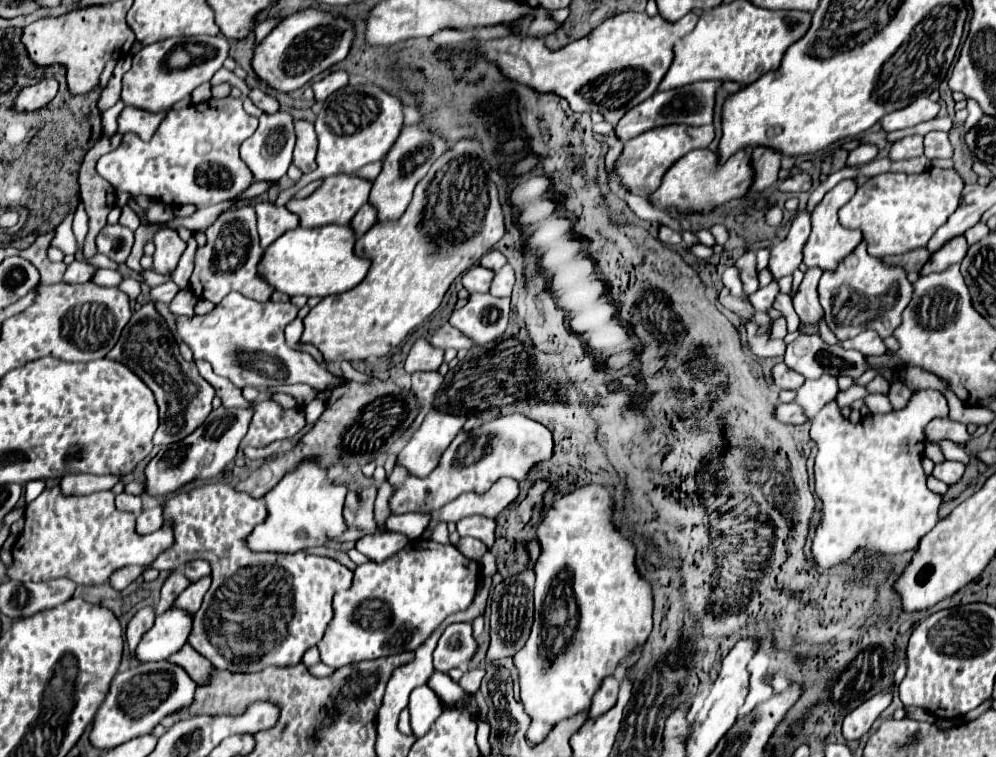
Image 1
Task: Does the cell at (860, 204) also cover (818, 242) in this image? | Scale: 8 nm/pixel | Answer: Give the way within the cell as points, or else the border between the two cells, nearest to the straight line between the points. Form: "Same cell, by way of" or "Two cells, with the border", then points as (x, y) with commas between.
Two cells, with the border (858, 188), (853, 198), (839, 209), (838, 218), (843, 227), (861, 231), (862, 240)

